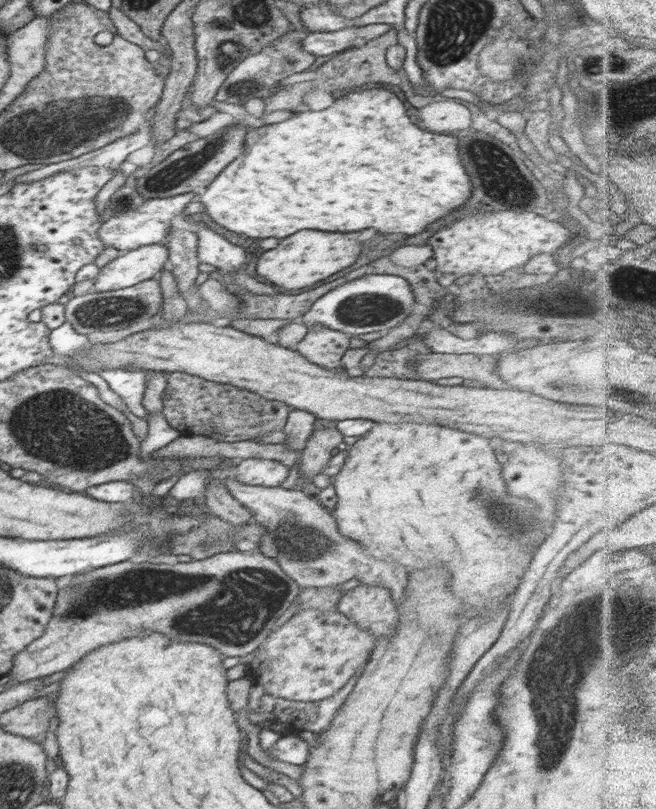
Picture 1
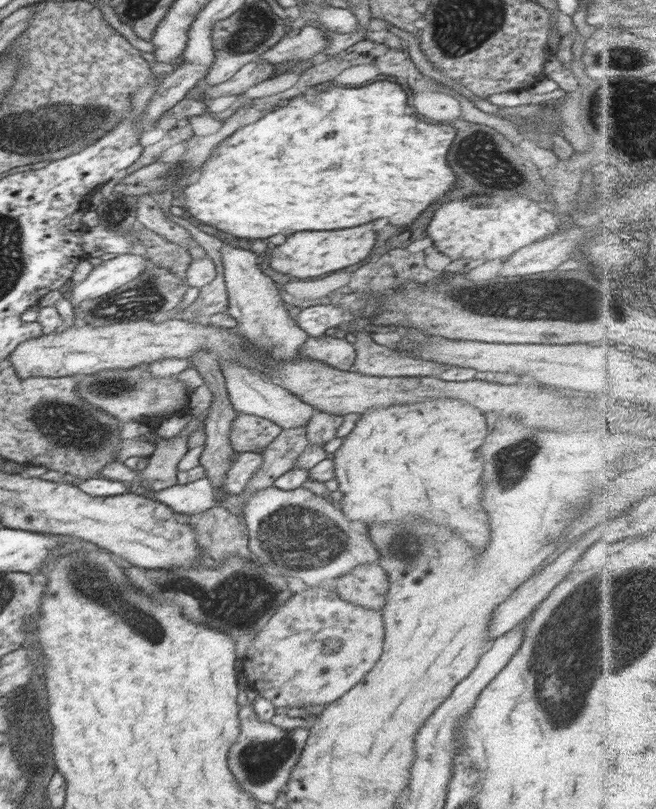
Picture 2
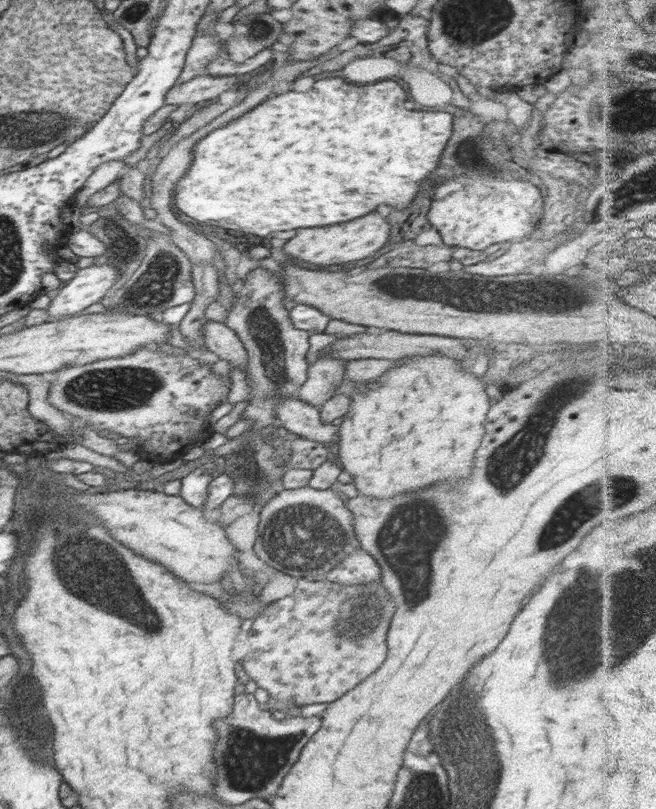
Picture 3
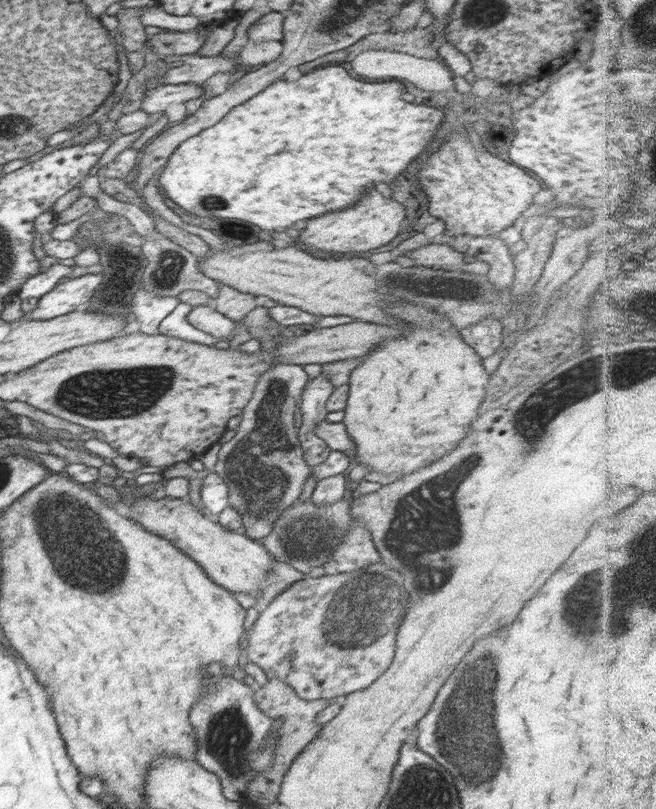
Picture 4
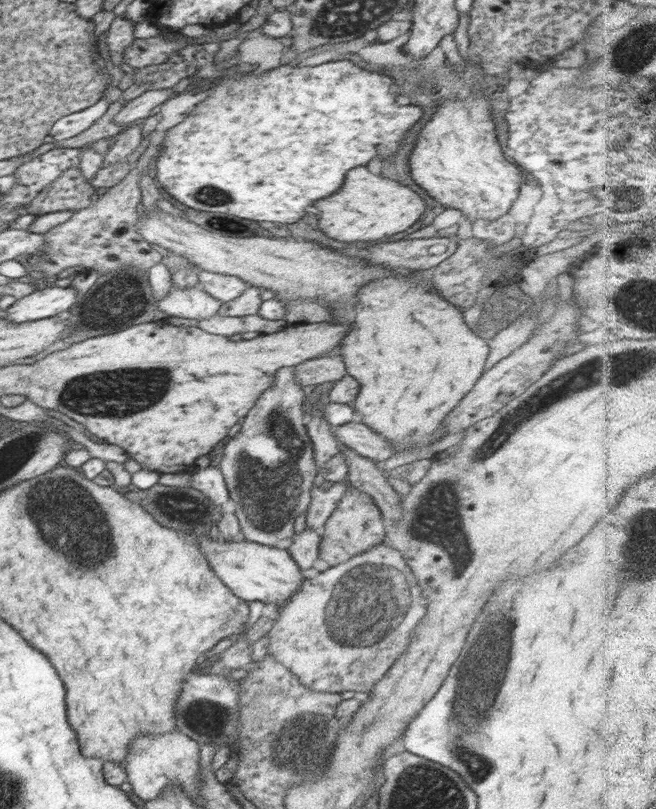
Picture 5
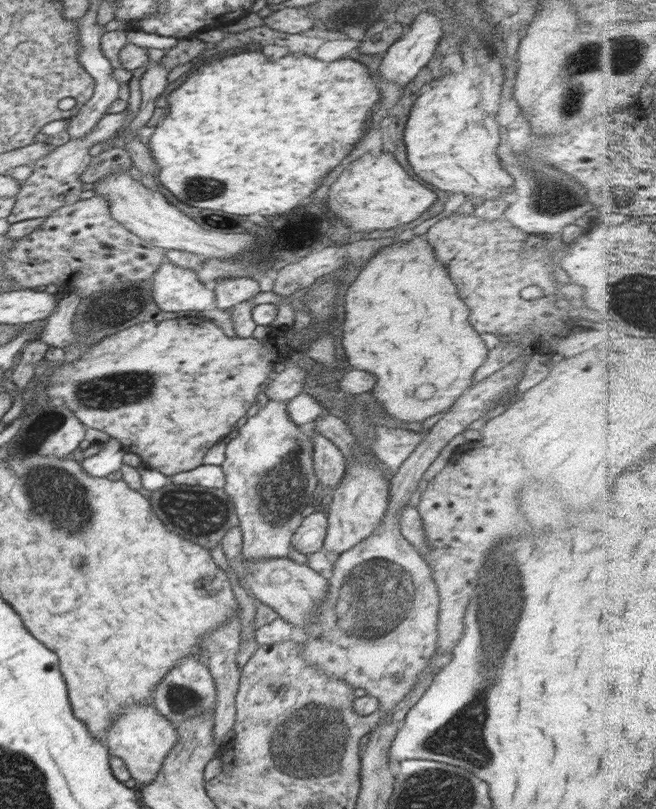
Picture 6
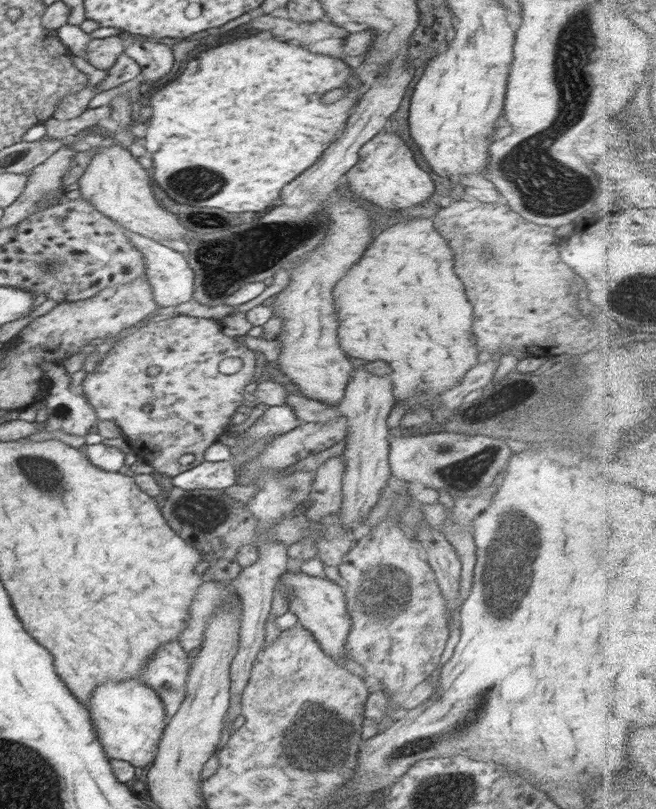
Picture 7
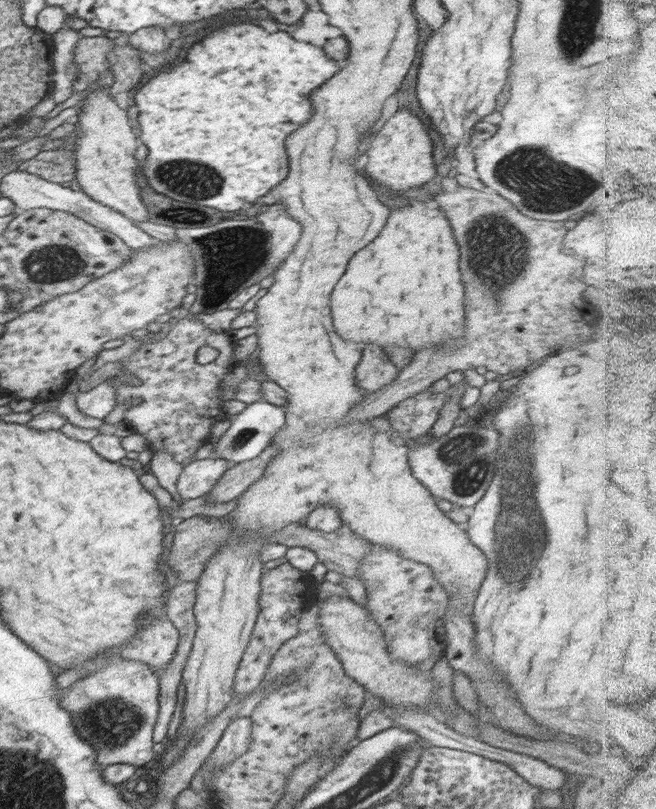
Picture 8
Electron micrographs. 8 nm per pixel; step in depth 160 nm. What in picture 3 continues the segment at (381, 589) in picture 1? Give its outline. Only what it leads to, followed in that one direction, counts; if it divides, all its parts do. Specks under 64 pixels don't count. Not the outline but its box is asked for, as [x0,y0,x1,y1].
[326,548,381,585]

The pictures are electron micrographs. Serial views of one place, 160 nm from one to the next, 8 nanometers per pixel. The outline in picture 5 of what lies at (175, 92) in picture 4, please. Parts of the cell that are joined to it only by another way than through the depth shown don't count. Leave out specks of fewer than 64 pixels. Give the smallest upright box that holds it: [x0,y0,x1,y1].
[114,89,176,125]

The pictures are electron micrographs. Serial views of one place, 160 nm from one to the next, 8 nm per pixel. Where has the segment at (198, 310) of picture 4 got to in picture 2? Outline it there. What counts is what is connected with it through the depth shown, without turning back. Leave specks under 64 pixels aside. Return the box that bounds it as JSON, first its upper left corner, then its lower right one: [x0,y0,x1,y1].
[221,358,314,430]

